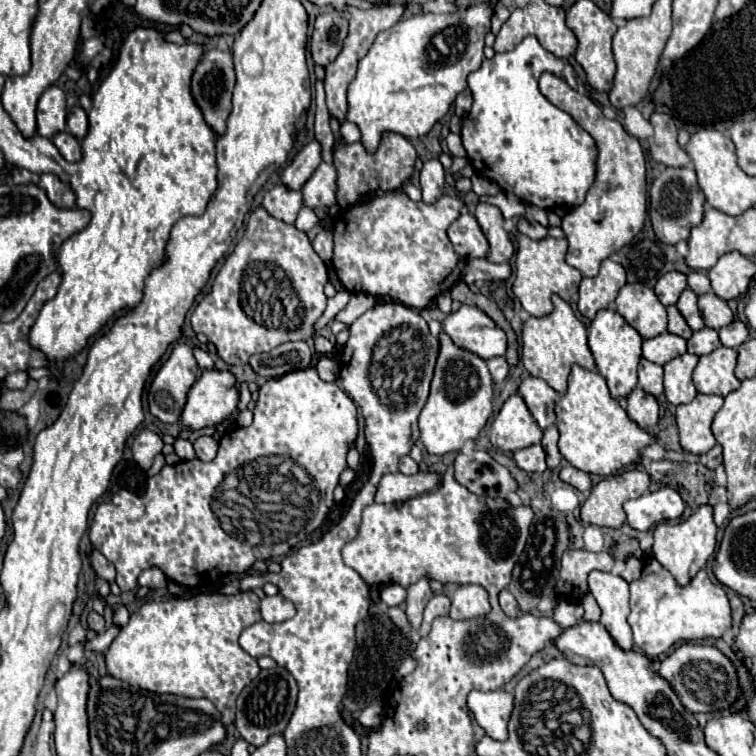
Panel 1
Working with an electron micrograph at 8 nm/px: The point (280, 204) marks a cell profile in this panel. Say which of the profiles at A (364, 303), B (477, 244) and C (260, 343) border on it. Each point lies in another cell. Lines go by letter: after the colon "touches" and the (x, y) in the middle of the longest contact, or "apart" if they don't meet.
A: apart
B: apart
C: touches (275, 217)

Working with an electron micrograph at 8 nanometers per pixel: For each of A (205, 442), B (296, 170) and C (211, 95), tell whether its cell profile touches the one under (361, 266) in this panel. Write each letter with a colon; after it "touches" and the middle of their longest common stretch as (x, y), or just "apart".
A: apart
B: apart
C: apart

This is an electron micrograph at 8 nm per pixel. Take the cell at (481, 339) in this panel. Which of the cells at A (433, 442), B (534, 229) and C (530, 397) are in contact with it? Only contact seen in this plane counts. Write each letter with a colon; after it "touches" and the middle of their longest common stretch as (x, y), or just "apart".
A: touches (461, 348)
B: apart
C: apart

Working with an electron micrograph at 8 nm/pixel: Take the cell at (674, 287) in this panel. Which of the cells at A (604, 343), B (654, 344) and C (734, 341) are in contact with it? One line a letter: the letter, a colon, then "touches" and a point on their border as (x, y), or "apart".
A: apart
B: apart
C: apart

